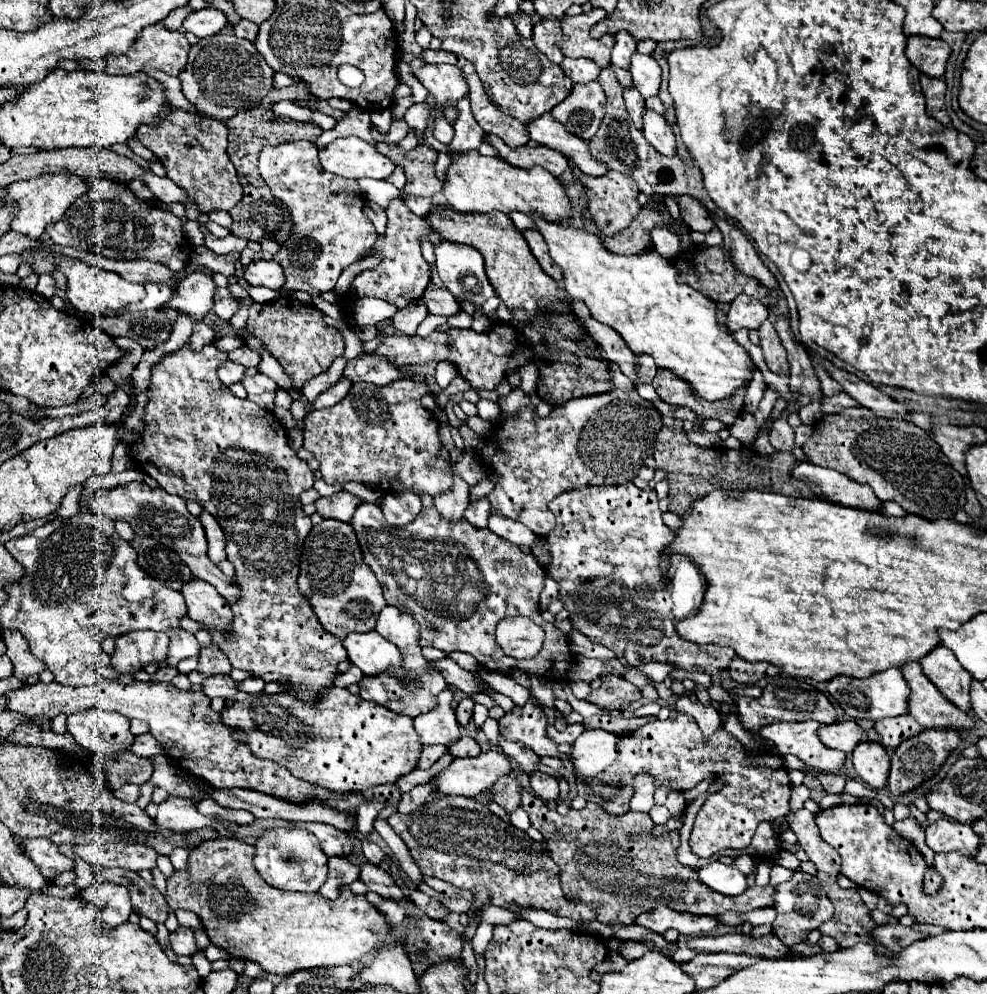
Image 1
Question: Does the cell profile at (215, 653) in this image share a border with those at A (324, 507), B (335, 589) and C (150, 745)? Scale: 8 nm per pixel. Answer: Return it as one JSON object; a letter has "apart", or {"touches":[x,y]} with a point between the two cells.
{"A":"apart","B":"apart","C":"apart"}

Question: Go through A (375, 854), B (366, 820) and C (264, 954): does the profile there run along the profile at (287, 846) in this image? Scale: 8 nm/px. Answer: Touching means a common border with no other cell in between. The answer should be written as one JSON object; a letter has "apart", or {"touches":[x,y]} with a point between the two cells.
{"A":"apart","B":"apart","C":{"touches":[273,886]}}

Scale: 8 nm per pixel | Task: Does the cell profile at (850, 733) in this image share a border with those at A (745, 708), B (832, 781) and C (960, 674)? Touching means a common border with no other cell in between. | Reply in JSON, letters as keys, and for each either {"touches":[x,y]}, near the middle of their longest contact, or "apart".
{"A":{"touches":[829,724]},"B":"apart","C":"apart"}

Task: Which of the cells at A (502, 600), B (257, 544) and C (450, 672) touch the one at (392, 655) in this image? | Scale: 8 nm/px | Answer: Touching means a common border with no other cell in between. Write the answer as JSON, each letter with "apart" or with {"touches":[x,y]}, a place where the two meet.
{"A":"apart","B":{"touches":[344,650]},"C":"apart"}

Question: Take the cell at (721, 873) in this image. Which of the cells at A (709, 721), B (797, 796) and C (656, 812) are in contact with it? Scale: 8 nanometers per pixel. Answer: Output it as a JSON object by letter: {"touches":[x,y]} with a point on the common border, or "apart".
{"A":"apart","B":"apart","C":"apart"}

